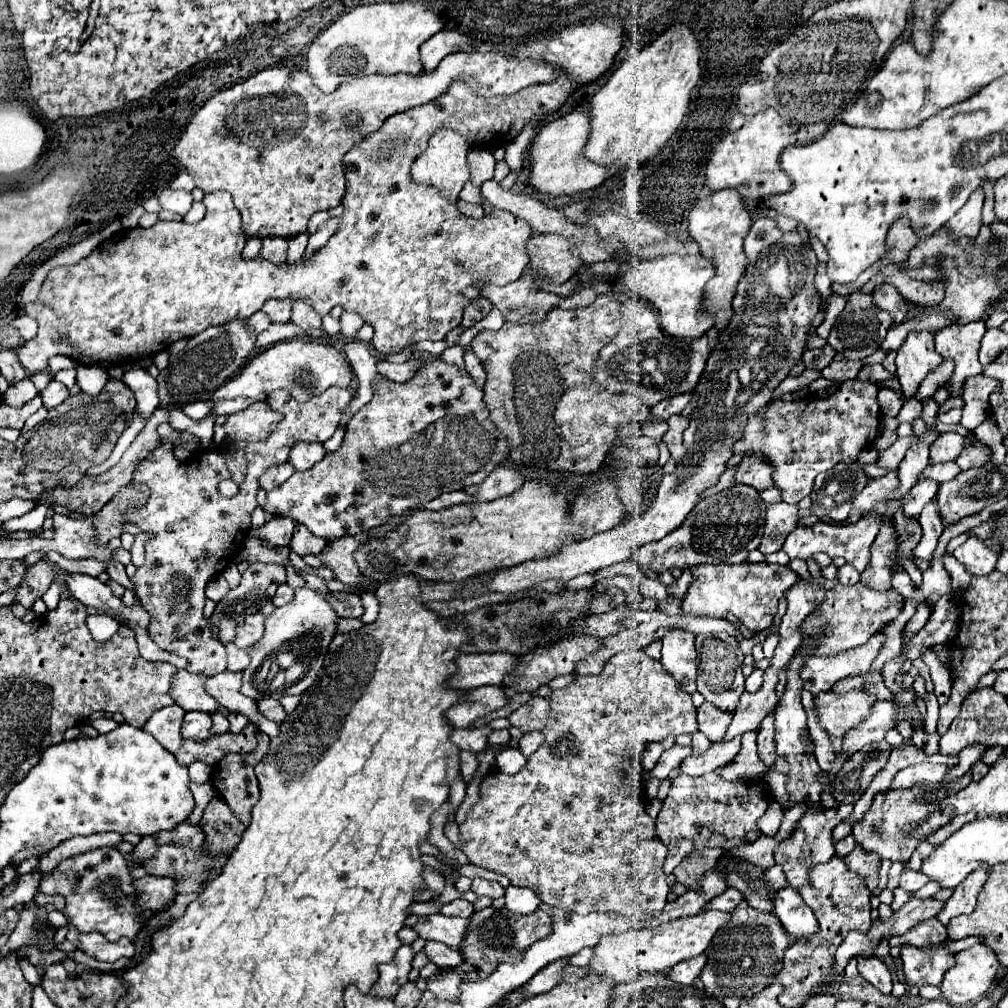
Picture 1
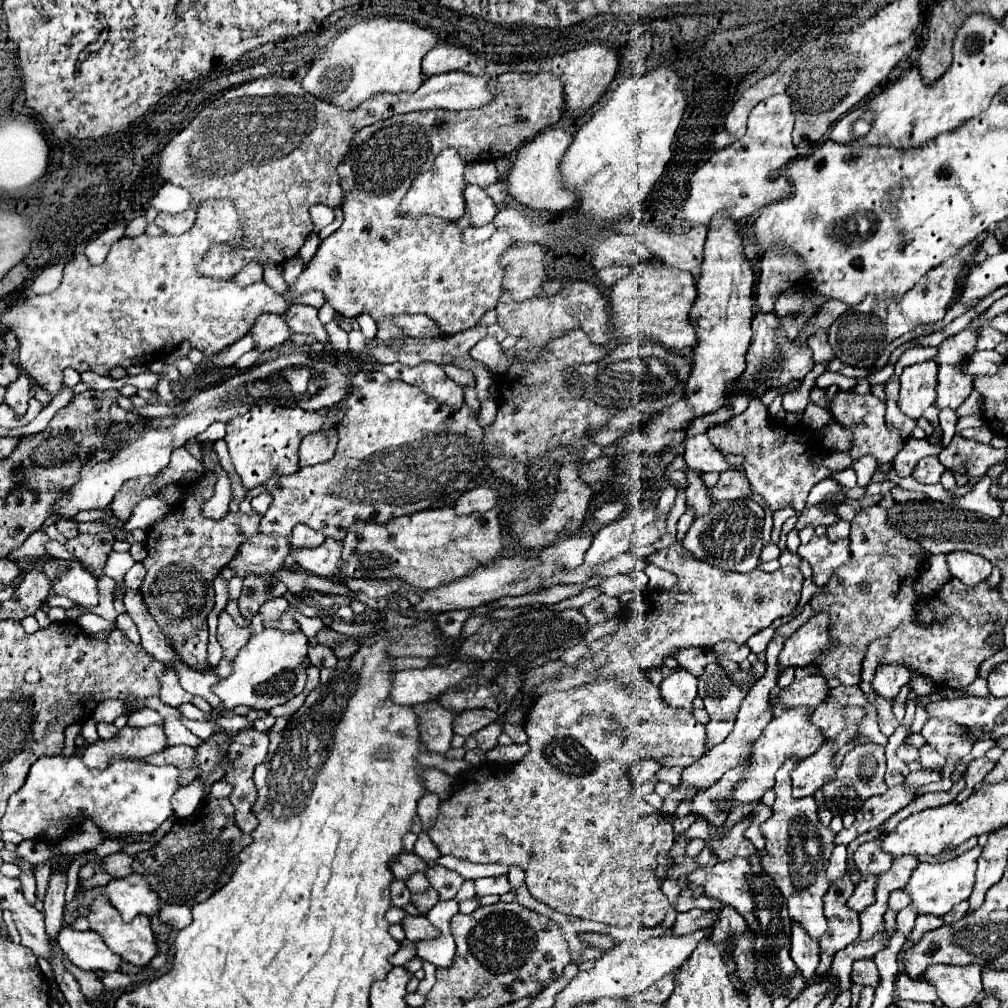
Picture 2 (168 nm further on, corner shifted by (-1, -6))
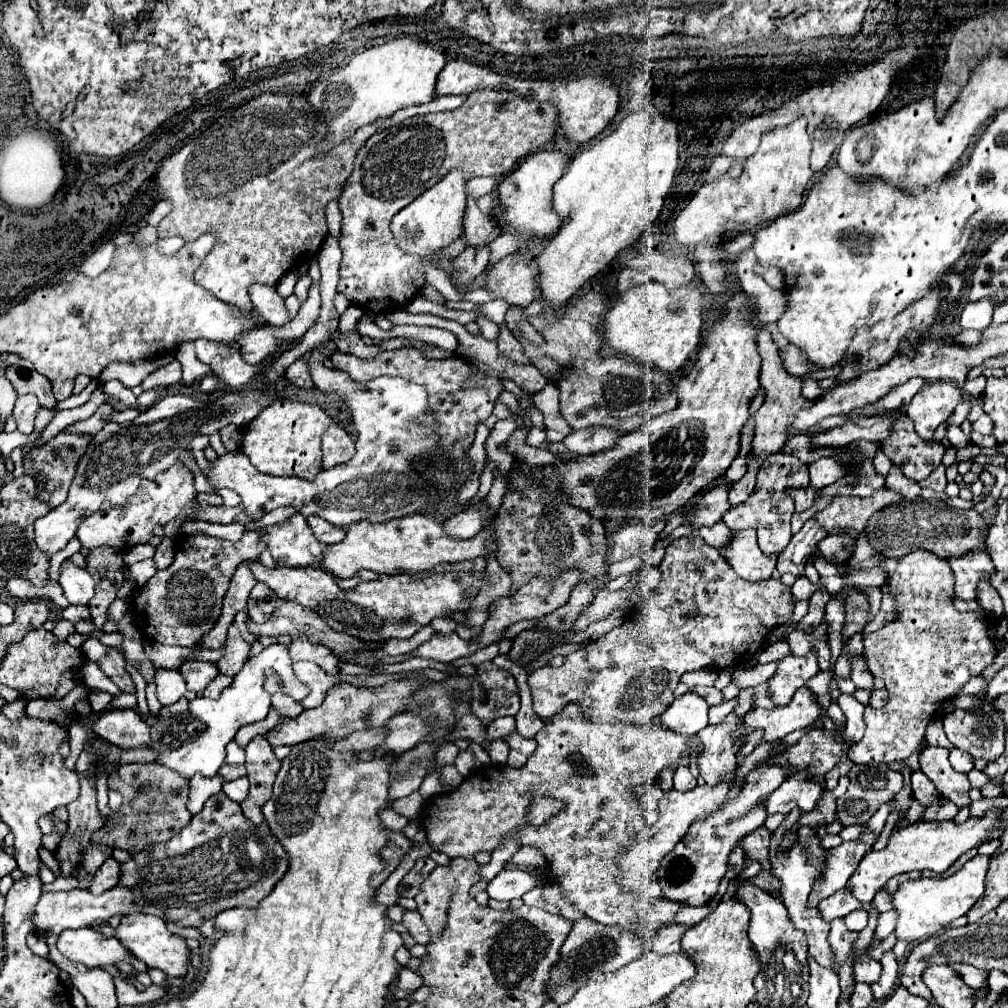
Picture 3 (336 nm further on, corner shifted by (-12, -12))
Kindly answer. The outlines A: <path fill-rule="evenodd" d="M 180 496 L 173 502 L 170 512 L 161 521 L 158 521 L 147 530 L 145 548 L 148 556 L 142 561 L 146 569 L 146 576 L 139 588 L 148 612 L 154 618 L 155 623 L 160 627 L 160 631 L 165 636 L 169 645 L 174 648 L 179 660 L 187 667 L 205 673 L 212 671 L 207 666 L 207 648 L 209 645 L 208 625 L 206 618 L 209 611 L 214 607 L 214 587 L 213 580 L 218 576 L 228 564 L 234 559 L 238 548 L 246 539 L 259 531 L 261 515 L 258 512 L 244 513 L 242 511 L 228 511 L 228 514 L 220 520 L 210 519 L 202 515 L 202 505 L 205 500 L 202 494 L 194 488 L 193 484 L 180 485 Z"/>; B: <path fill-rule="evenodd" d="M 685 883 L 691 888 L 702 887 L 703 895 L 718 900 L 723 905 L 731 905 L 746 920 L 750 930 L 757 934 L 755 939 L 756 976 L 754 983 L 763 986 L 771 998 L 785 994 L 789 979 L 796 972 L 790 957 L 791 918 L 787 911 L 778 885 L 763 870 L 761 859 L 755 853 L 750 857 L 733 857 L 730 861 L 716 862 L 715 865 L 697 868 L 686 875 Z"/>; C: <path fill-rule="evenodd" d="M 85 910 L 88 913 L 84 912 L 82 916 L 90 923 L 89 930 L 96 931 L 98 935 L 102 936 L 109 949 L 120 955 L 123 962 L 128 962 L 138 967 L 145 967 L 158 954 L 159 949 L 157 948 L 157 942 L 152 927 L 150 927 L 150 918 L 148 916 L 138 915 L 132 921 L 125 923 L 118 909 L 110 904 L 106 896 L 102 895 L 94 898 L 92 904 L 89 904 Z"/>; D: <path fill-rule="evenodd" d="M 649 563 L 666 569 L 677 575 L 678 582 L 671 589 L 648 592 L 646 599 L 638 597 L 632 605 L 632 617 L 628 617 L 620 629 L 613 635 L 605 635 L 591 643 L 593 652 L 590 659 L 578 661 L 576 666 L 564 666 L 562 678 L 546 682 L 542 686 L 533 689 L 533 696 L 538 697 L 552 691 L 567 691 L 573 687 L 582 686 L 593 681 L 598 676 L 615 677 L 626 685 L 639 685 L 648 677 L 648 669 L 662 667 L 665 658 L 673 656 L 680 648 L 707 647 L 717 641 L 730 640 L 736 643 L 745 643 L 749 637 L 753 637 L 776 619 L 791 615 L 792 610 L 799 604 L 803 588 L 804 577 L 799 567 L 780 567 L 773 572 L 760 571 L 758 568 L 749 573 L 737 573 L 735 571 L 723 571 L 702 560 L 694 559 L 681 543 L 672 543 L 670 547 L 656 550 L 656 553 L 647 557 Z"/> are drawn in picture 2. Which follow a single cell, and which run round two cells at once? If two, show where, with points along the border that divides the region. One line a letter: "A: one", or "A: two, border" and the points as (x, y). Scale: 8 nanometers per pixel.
A: one
B: one
C: one
D: one

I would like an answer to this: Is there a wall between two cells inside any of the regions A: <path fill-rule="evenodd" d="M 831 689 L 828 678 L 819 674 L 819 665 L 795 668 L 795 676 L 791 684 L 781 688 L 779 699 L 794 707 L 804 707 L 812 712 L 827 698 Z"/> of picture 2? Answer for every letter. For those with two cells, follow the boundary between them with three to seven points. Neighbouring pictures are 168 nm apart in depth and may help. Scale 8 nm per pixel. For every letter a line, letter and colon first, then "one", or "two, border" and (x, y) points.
A: one

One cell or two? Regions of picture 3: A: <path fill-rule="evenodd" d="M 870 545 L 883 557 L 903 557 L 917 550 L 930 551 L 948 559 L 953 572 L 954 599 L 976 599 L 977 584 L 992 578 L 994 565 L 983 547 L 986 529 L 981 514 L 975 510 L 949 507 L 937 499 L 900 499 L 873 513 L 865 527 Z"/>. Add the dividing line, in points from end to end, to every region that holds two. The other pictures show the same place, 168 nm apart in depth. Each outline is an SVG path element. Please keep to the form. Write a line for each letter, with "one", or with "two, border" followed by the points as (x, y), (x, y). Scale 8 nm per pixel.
A: two, border (980, 547), (978, 546), (957, 556), (949, 556), (947, 558)

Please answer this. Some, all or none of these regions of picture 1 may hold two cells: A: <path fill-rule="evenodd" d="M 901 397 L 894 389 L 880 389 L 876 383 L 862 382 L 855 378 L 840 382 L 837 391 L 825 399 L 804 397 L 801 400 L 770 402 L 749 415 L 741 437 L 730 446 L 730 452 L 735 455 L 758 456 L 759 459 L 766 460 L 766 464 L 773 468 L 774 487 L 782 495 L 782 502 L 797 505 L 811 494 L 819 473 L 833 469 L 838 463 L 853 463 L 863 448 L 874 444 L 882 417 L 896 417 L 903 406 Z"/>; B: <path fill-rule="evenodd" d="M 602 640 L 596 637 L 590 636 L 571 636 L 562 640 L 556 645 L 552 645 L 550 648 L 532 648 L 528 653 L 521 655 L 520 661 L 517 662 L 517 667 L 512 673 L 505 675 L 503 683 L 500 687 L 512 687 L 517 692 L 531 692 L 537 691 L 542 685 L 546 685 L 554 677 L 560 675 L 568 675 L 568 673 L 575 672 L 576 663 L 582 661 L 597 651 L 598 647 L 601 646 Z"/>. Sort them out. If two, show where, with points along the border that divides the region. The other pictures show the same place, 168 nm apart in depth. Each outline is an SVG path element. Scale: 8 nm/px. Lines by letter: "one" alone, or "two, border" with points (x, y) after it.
A: two, border (880, 389), (877, 392), (876, 401), (879, 405), (878, 409), (883, 416)
B: one

